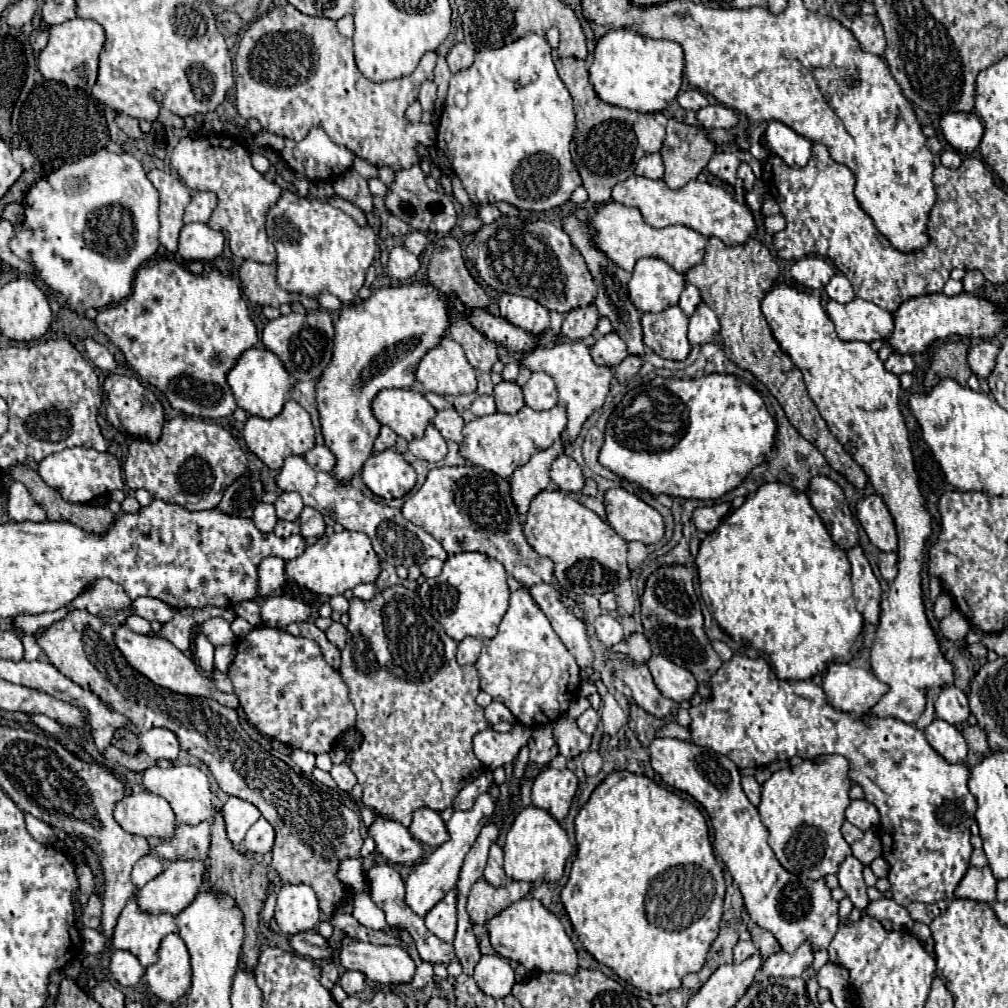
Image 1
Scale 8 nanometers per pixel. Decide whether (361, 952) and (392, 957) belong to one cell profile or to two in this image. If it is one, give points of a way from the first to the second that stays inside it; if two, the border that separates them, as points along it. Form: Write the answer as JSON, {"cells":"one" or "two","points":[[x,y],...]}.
{"cells":"one","points":[[376,954]]}

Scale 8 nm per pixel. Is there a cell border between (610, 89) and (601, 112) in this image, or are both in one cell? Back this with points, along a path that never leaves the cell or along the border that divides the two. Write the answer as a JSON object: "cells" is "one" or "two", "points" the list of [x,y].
{"cells":"two","points":[[589,63],[590,83],[596,95],[604,103],[623,107],[624,109],[631,109],[638,113],[665,112]]}

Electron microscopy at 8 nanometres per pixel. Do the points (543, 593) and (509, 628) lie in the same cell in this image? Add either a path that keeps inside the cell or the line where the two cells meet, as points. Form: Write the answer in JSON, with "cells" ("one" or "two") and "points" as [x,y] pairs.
{"cells":"two","points":[[523,587],[532,596],[533,602],[540,607],[542,613],[550,620],[556,635],[560,637],[560,641],[567,648]]}

